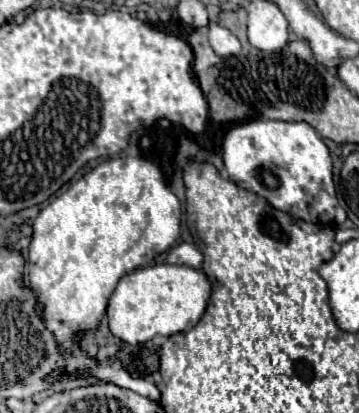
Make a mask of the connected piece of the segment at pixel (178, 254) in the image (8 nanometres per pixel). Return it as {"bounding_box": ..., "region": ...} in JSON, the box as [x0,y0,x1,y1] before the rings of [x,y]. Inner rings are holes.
{"bounding_box":[166,242,202,268],"region":[[[182,242],[176,244],[166,258],[170,264],[184,264],[184,266],[192,266],[192,268],[200,268],[202,266],[202,252],[196,248],[196,244],[190,242]]]}

